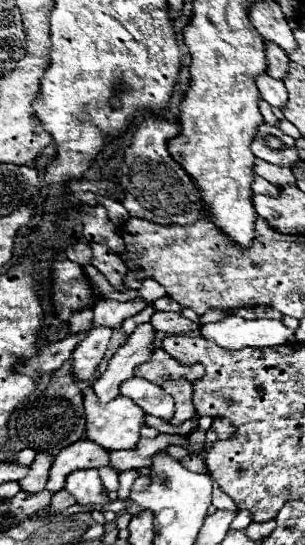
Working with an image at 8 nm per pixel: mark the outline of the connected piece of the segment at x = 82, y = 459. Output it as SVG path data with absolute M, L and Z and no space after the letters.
M90 439L76 441L74 445L68 445L62 449L52 465L50 479L46 483L46 489L56 493L64 489L66 477L78 469L90 469L90 467L102 467L110 461L110 453L102 449L100 445L94 445Z

